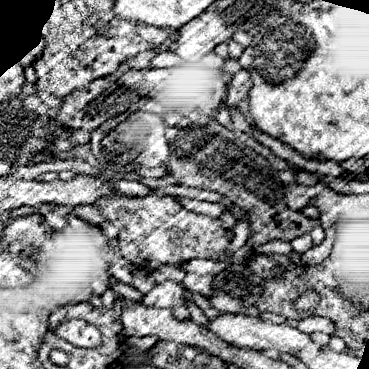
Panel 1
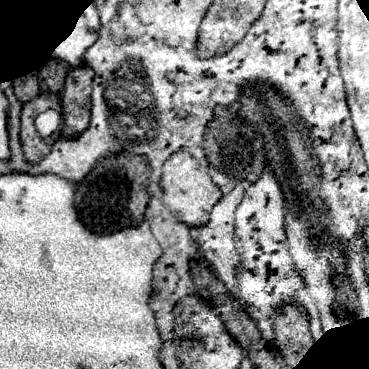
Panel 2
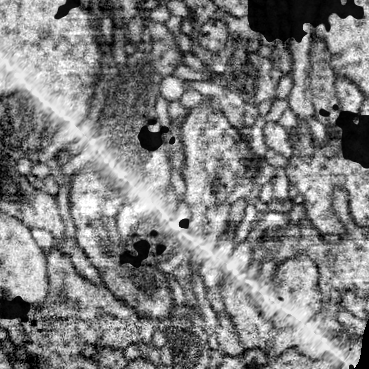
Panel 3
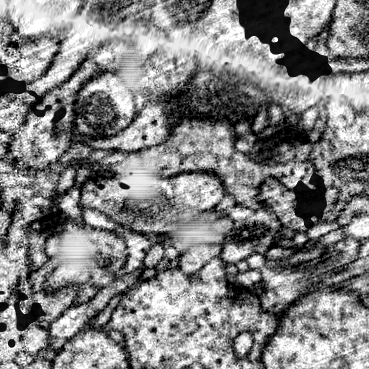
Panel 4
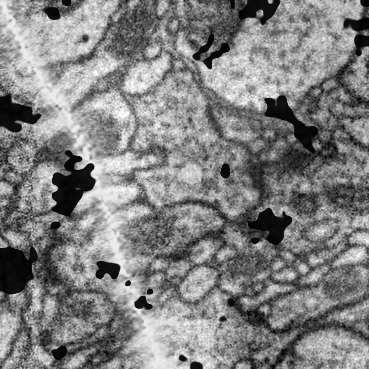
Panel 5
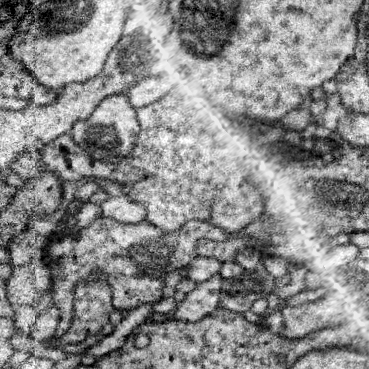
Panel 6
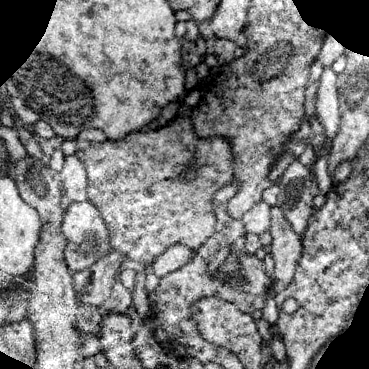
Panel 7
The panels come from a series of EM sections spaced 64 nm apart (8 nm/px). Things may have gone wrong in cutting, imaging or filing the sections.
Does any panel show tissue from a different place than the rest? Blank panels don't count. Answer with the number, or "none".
2

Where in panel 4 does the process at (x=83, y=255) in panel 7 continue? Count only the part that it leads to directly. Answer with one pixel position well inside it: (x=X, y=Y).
(x=106, y=107)

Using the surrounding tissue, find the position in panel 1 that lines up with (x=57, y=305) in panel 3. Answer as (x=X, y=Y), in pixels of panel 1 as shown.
(x=98, y=23)

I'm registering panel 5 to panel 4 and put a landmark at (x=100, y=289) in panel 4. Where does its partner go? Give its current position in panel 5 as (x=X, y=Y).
(x=108, y=328)

